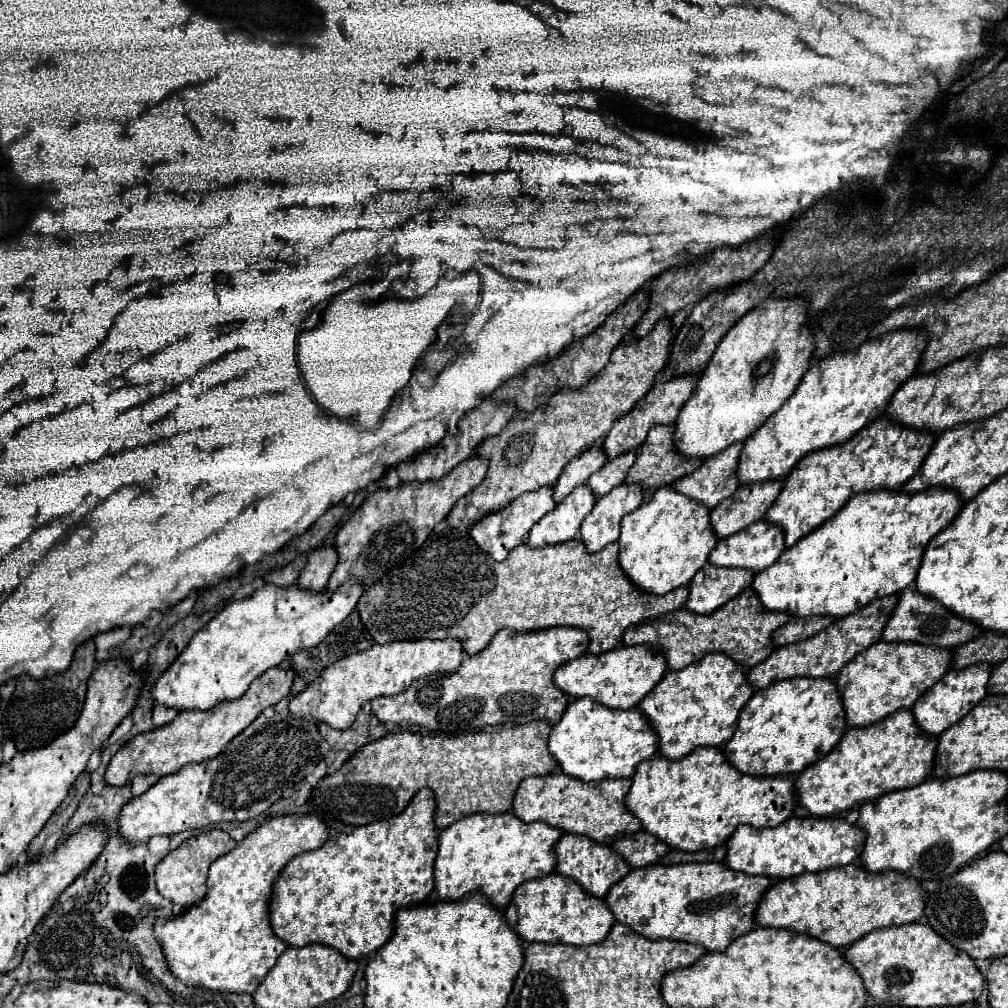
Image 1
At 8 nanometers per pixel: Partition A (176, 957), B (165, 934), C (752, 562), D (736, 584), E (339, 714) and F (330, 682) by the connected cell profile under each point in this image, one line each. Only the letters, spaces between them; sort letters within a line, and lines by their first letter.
A B
C
D
E F

